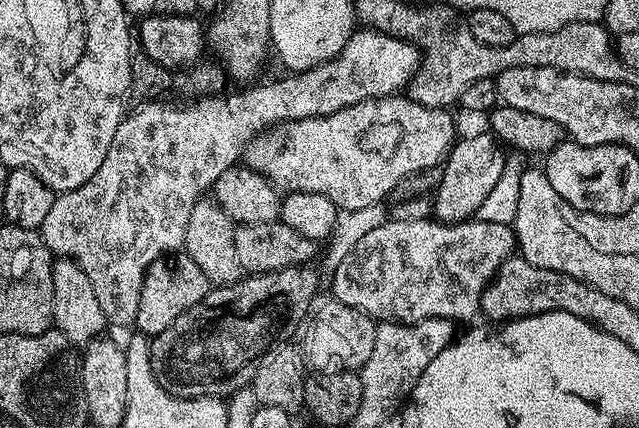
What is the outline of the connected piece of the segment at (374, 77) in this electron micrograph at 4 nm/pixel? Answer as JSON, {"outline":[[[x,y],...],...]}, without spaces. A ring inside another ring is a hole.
{"outline":[[[369,28],[355,29],[354,35],[348,40],[342,51],[332,60],[321,62],[319,66],[313,66],[311,70],[301,72],[290,72],[279,82],[266,82],[263,86],[254,86],[251,90],[246,90],[243,94],[230,94],[227,98],[222,96],[202,96],[199,102],[194,102],[191,106],[177,106],[174,102],[167,100],[146,100],[134,111],[127,113],[122,122],[116,128],[116,136],[112,136],[112,144],[108,148],[108,156],[104,156],[104,164],[100,164],[99,170],[93,174],[92,180],[88,184],[80,184],[80,188],[72,188],[68,192],[55,197],[52,208],[48,211],[48,216],[44,224],[40,227],[40,233],[44,244],[50,249],[51,255],[60,258],[71,258],[80,268],[84,268],[84,273],[88,276],[88,281],[92,283],[92,289],[96,291],[96,300],[100,300],[100,308],[104,312],[107,323],[113,326],[130,326],[133,323],[136,312],[140,308],[140,288],[144,288],[144,276],[148,268],[156,259],[163,256],[170,256],[182,246],[184,232],[188,228],[188,216],[192,216],[192,208],[198,203],[213,186],[216,180],[220,180],[223,172],[228,172],[228,168],[239,165],[240,159],[245,155],[246,145],[257,138],[259,134],[266,133],[271,126],[276,126],[280,122],[295,122],[301,118],[315,118],[325,114],[335,114],[340,112],[340,108],[348,108],[352,104],[360,104],[369,98],[388,98],[395,92],[402,92],[409,87],[414,73],[422,64],[422,52],[418,47],[410,42],[405,42],[403,38],[397,38],[391,34],[385,34],[379,30]]]}

